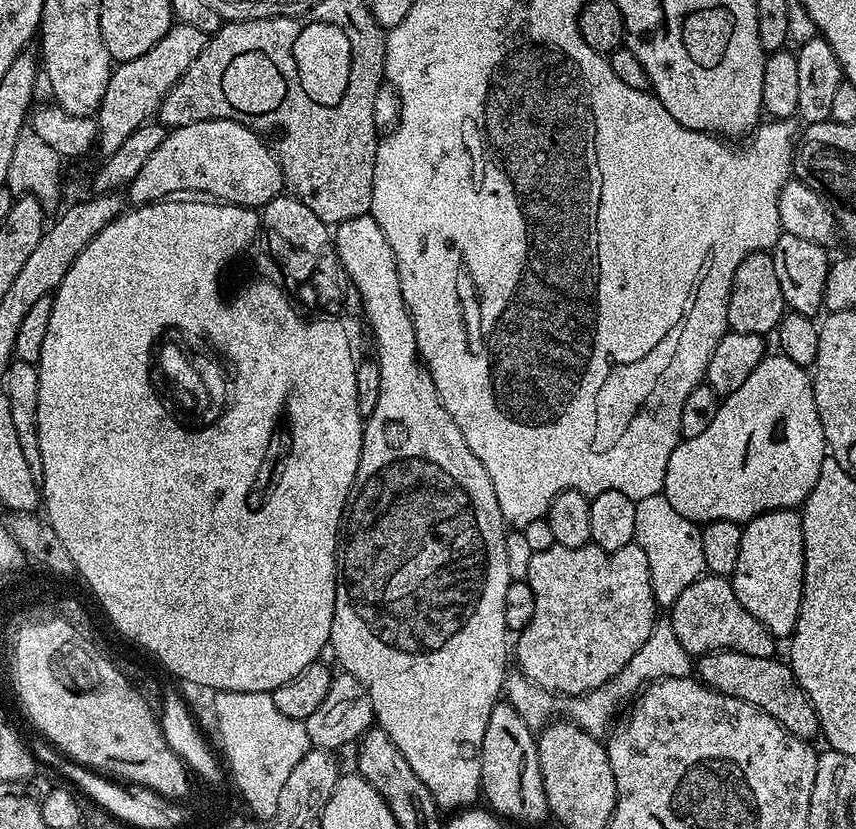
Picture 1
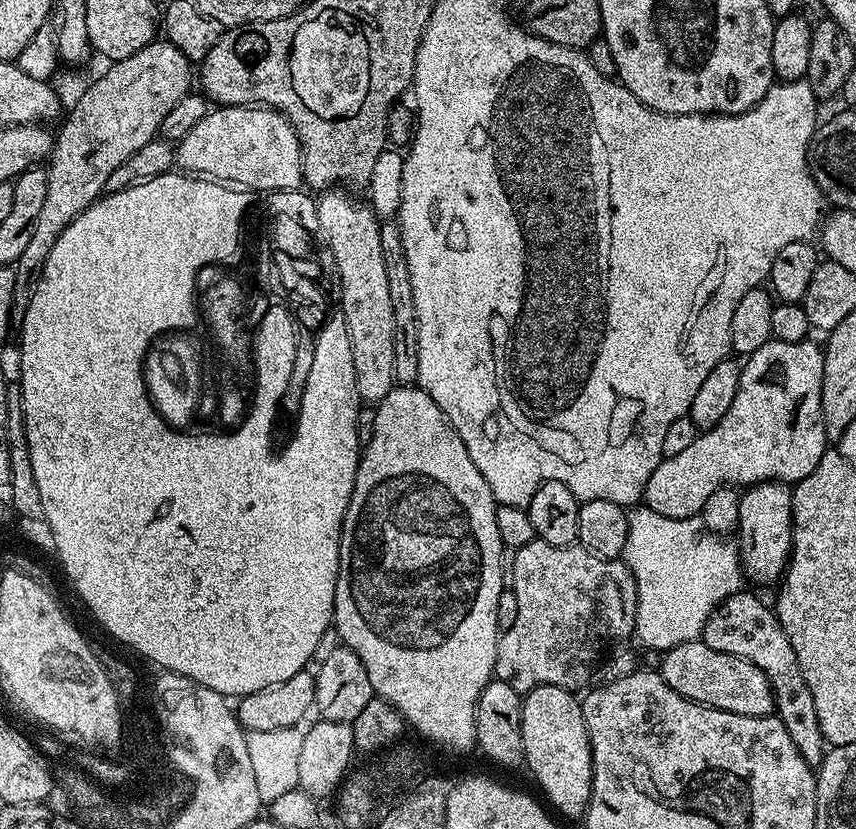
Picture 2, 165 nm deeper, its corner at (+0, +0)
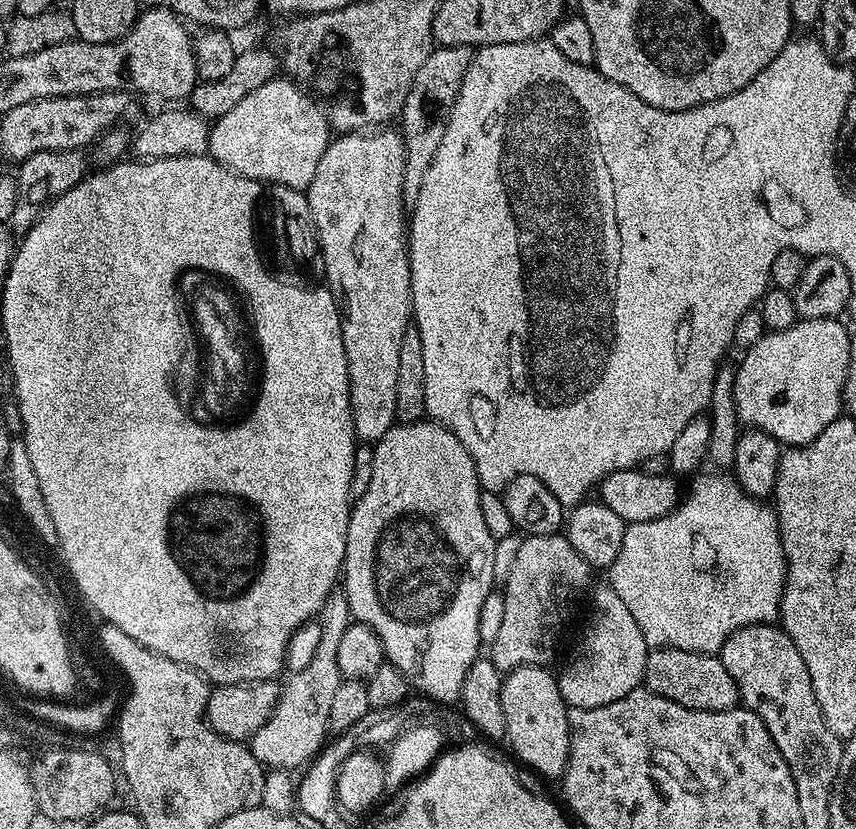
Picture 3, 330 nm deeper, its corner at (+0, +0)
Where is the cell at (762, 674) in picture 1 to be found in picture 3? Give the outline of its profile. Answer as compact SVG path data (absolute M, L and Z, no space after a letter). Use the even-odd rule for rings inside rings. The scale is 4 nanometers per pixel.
M654 648L646 658L643 687L665 696L690 710L726 710L740 704L738 686L722 666L719 655L706 652L687 652L677 648Z

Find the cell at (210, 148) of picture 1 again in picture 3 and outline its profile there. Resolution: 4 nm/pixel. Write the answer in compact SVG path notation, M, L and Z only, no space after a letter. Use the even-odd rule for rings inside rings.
M277 78L266 82L266 86L258 86L258 90L246 94L234 110L222 114L222 118L209 127L207 155L239 176L259 180L268 186L281 184L307 190L314 178L314 170L318 170L318 162L322 162L322 154L330 143L330 125L325 109L320 109L311 98L299 83L288 78Z

